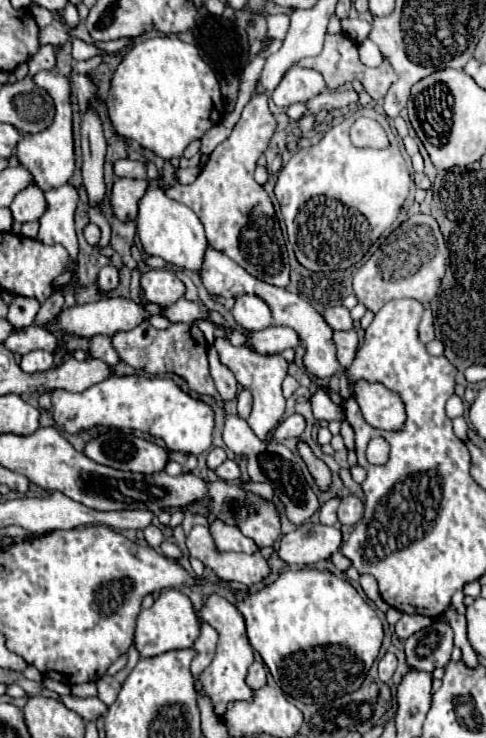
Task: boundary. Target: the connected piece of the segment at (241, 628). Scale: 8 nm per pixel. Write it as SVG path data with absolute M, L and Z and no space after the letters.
M211 594L205 600L199 614L207 624L211 624L219 632L215 658L203 670L203 674L199 676L199 682L203 684L205 692L211 696L211 700L215 704L215 712L221 716L225 712L225 704L229 704L233 700L249 700L251 694L253 694L253 690L249 686L245 686L245 670L249 668L249 662L253 662L253 648L247 640L245 620L243 620L241 612L231 602L227 602L225 598L221 598L217 594Z

